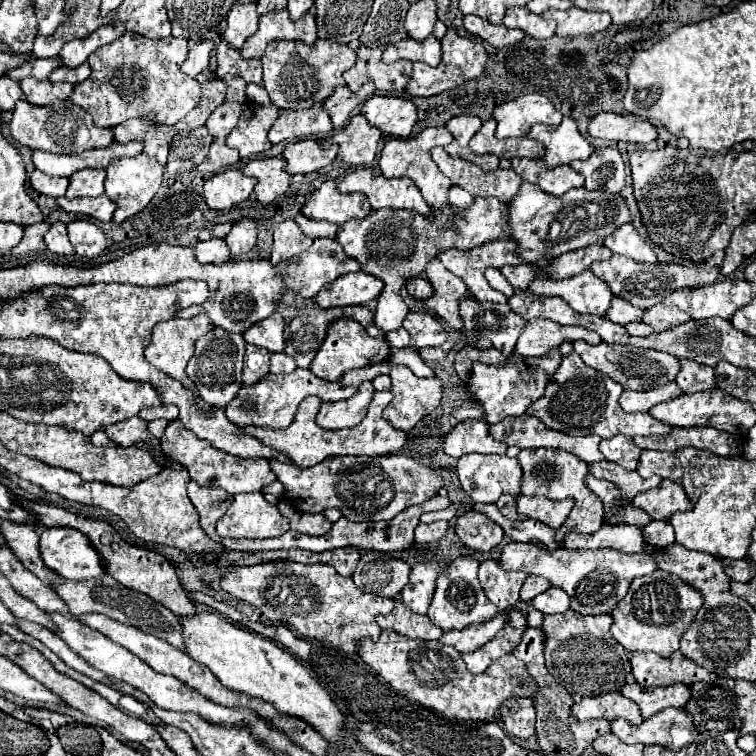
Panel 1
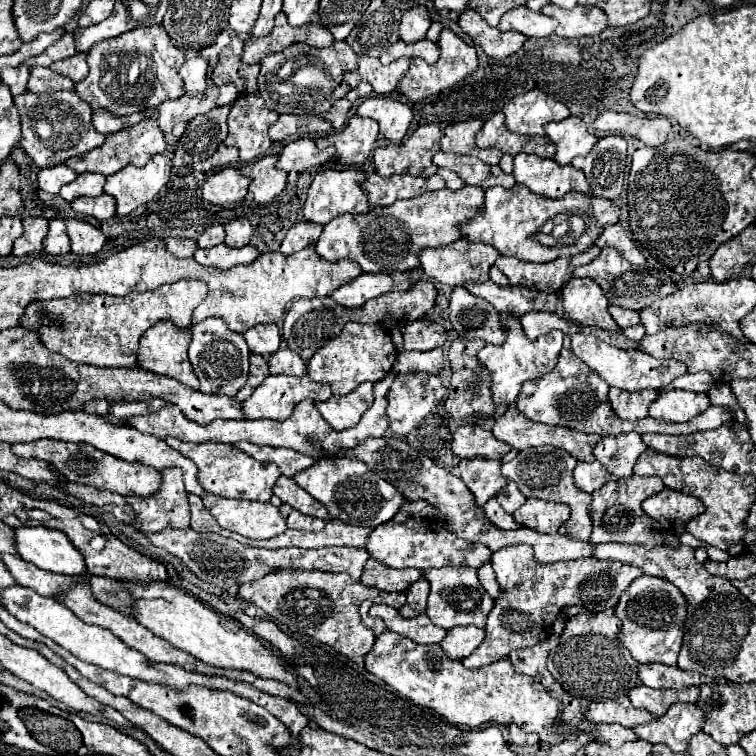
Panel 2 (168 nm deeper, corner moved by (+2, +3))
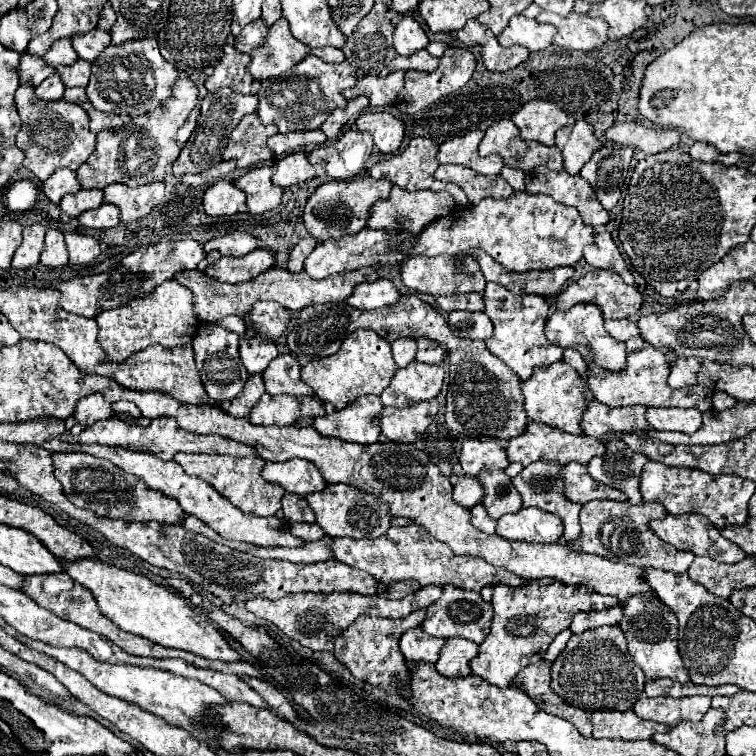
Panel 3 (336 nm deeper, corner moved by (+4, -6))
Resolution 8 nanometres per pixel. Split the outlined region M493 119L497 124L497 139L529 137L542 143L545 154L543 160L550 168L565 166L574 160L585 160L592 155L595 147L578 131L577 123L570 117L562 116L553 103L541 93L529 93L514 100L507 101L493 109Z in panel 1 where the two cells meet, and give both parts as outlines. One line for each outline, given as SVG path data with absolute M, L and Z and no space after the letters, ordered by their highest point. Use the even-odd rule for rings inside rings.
M529 93L507 101L493 109L497 124L497 139L527 136L533 125L557 126L563 119L562 113L541 93Z
M563 116L562 121L557 126L533 125L527 133L527 137L542 143L545 150L543 160L546 162L546 166L550 168L569 165L574 160L588 159L595 151L595 147L587 140L587 137L579 133L577 123L566 116Z

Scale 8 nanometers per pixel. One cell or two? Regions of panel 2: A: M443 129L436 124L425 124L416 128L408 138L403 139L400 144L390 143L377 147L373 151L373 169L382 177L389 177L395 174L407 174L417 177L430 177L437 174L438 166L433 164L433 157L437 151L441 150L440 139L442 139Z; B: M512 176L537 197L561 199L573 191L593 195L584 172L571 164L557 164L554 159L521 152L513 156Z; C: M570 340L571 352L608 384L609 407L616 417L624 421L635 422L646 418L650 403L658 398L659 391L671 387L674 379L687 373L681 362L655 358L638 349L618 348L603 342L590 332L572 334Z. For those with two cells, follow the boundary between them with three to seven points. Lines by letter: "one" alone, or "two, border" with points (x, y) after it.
A: one
B: one
C: two, border (609, 387), (612, 386), (630, 391), (651, 388), (658, 391)

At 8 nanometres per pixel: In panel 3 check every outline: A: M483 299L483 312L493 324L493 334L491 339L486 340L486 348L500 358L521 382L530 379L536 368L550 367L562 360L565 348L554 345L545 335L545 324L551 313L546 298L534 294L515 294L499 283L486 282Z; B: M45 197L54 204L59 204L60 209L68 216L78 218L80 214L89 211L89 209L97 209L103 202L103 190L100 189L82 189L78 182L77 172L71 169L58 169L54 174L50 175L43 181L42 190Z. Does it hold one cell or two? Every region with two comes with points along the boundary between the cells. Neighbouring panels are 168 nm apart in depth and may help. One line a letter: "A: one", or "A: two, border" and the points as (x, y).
A: one
B: two, border (80, 187), (76, 192), (67, 193), (59, 203)

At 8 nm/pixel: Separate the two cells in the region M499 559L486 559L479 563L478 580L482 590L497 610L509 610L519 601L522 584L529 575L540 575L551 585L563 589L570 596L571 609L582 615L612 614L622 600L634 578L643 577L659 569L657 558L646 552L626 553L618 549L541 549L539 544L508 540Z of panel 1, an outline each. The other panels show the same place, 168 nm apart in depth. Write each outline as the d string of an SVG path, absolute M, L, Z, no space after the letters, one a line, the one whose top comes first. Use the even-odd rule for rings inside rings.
M508 540L499 557L500 566L507 571L524 571L529 575L540 575L551 585L563 589L570 596L571 609L582 615L612 614L622 600L634 578L643 577L659 569L657 558L646 552L626 553L618 549L566 549L555 551L541 549L539 544Z
M486 559L479 563L478 580L497 610L509 610L519 601L522 584L528 577L524 571L502 569L499 559Z

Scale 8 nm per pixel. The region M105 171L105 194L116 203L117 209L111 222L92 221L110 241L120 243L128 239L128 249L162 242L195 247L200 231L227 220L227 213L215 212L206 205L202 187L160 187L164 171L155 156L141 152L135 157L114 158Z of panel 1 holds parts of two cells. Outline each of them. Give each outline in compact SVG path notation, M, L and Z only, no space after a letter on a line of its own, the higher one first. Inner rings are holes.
M143 152L135 157L114 158L105 171L107 173L105 194L117 205L111 220L116 225L120 225L129 217L141 213L150 204L160 187L160 183L162 183L162 173L164 173L155 156L149 156Z
M159 187L150 204L120 225L92 220L104 235L114 241L126 241L128 249L139 249L150 244L167 243L174 246L195 247L200 231L227 220L227 213L215 212L206 205L202 187Z

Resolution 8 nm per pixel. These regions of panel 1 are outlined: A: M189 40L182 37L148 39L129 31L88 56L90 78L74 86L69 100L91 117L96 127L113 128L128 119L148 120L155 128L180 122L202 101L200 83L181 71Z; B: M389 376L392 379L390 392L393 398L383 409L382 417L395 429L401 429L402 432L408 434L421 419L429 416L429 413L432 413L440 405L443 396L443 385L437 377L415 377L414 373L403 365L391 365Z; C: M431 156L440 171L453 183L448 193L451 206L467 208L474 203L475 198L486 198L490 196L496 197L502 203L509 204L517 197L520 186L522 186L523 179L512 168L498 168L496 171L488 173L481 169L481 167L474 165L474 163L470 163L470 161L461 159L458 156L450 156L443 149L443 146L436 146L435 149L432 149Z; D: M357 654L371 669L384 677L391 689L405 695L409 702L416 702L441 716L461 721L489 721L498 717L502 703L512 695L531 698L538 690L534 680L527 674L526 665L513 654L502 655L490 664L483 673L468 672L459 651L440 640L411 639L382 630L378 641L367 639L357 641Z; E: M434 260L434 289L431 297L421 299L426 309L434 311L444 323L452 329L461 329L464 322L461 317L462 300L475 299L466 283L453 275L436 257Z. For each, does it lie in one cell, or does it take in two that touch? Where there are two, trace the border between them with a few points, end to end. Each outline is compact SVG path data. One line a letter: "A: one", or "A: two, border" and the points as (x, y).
A: one
B: one
C: two, border (453, 184), (464, 188), (474, 198)
D: one
E: one

